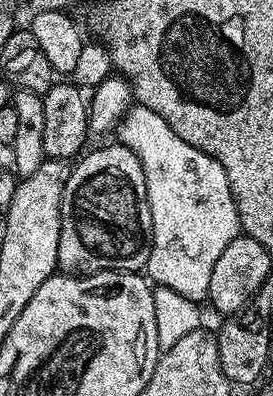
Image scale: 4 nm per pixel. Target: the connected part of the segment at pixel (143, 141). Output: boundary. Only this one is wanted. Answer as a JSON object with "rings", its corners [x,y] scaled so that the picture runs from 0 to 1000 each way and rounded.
{"rings":[[[491,263],[458,283],[421,336],[425,343],[443,343],[432,346],[440,364],[495,381],[538,452],[538,513],[553,523],[560,566],[560,631],[527,677],[542,707],[564,722],[626,725],[634,735],[656,735],[656,745],[703,760],[747,763],[766,747],[773,684],[788,684],[788,664],[802,644],[817,644],[817,624],[861,606],[883,578],[861,503],[832,462],[832,432],[817,432],[817,422],[802,422],[802,412],[773,391],[700,371],[700,361],[670,361],[670,351],[641,341],[597,290],[520,265]]]}

